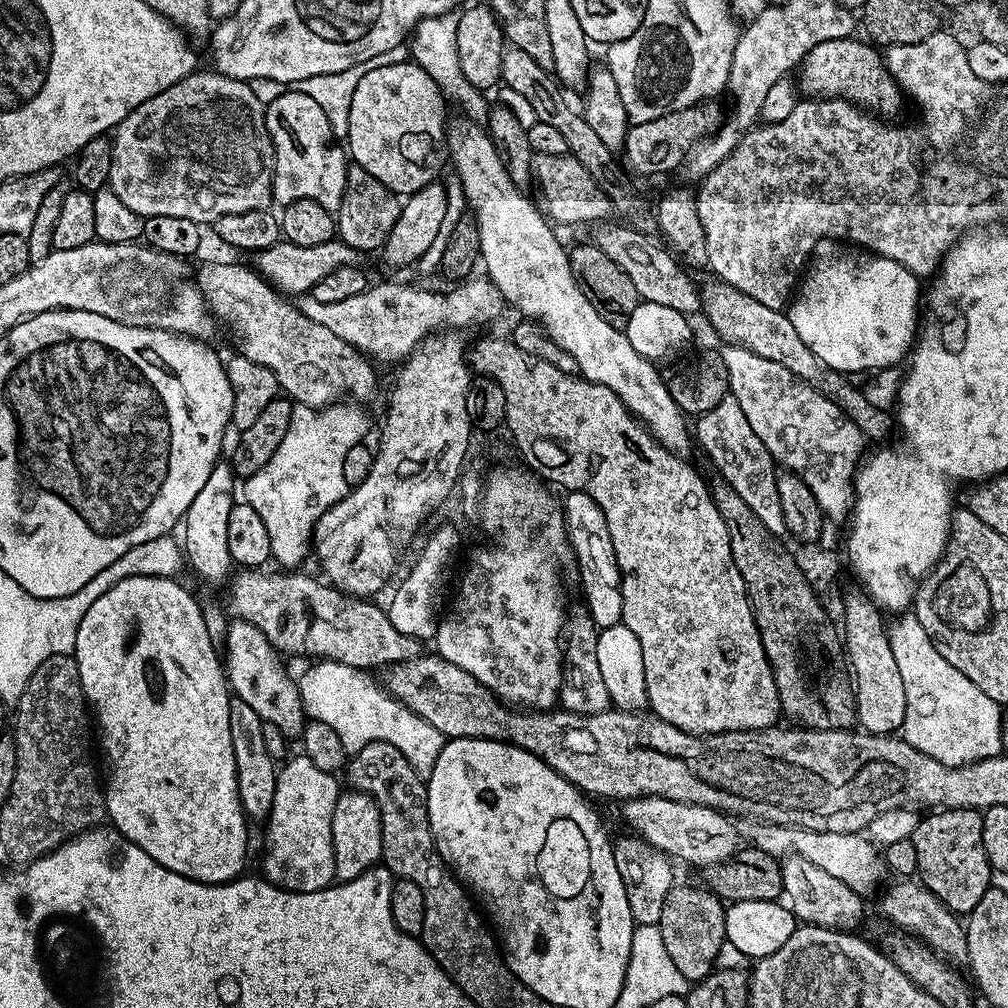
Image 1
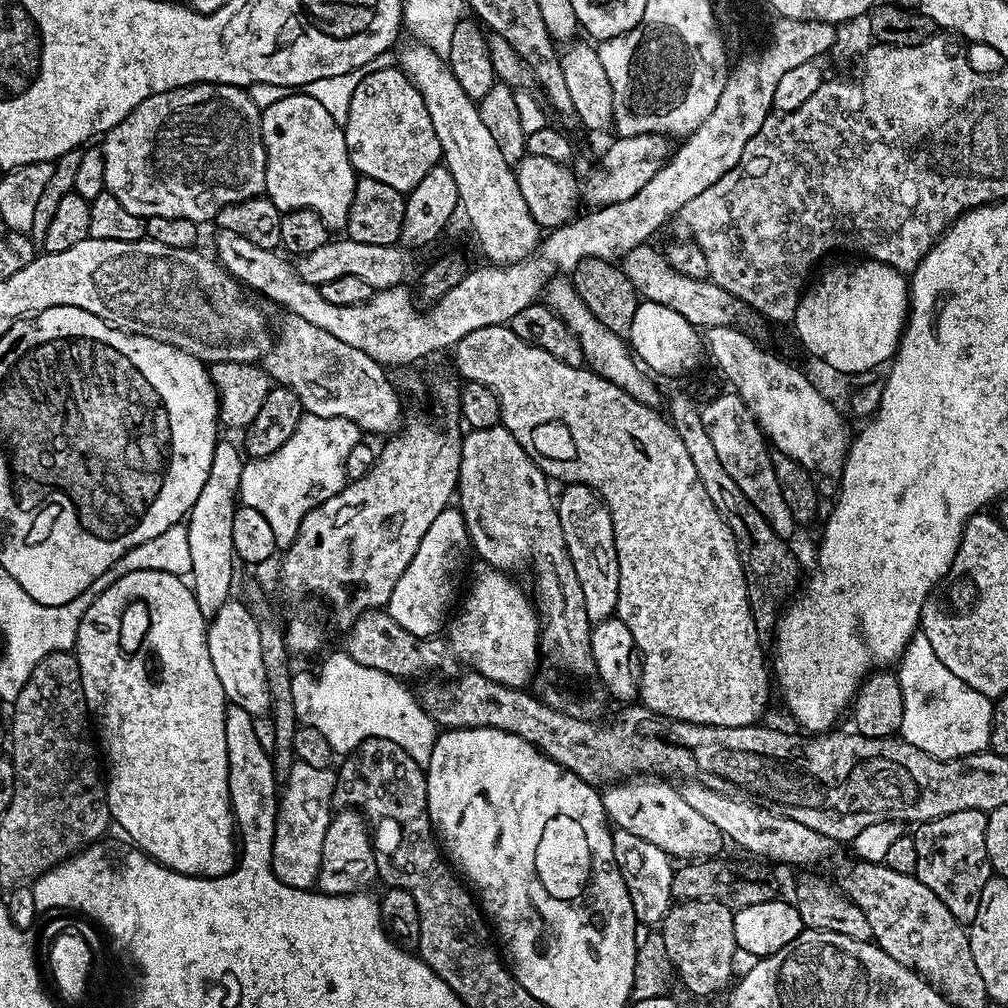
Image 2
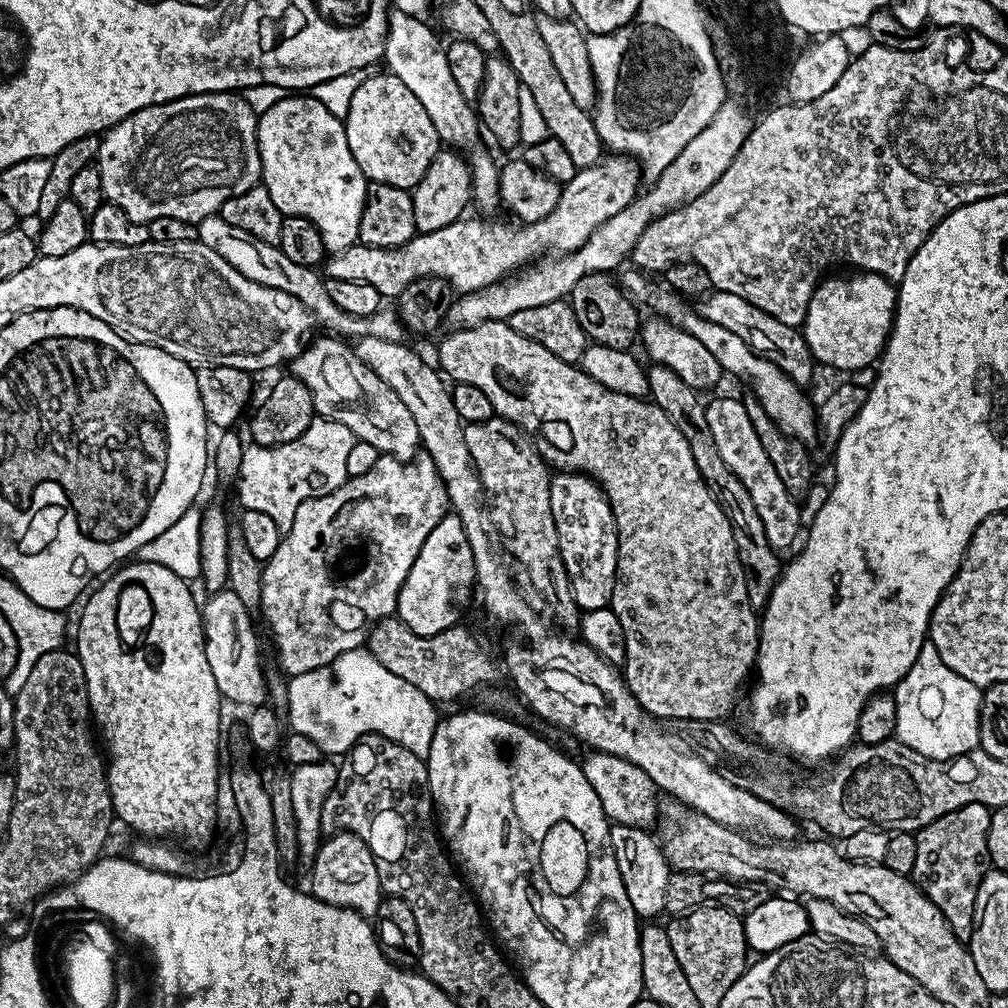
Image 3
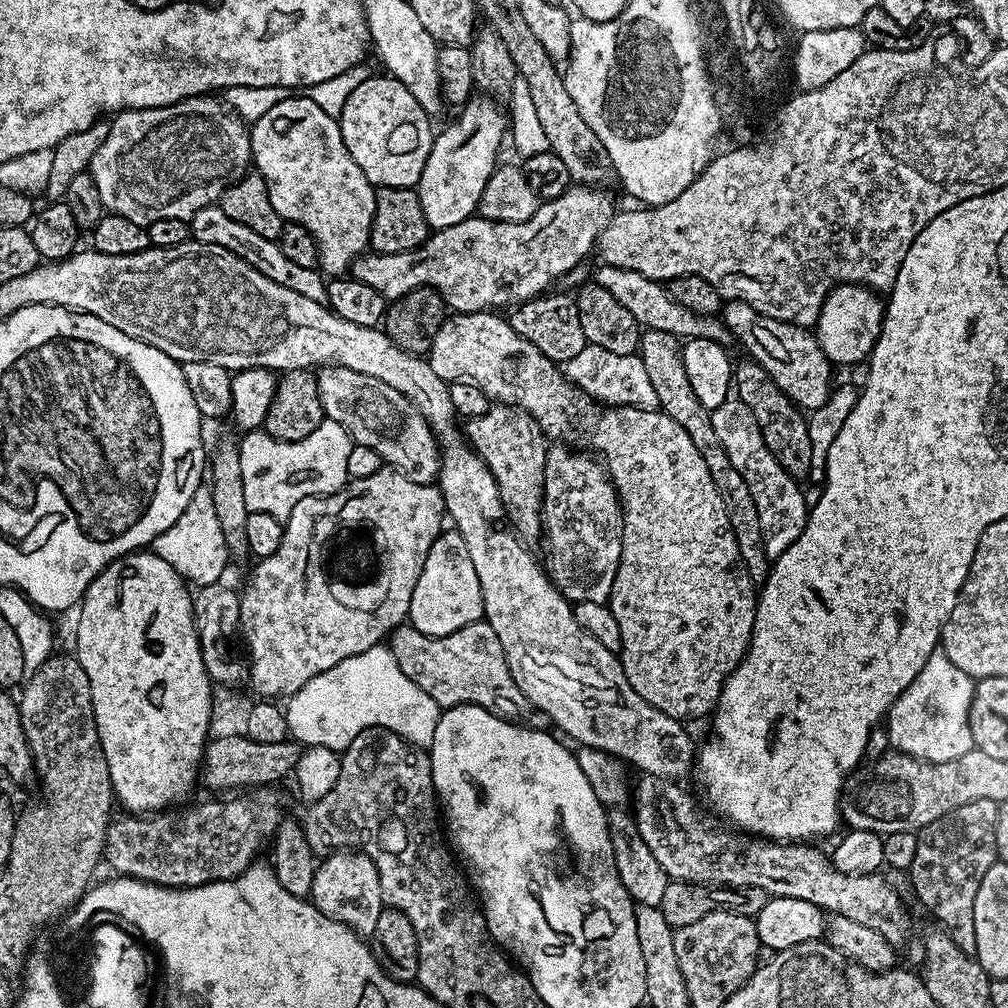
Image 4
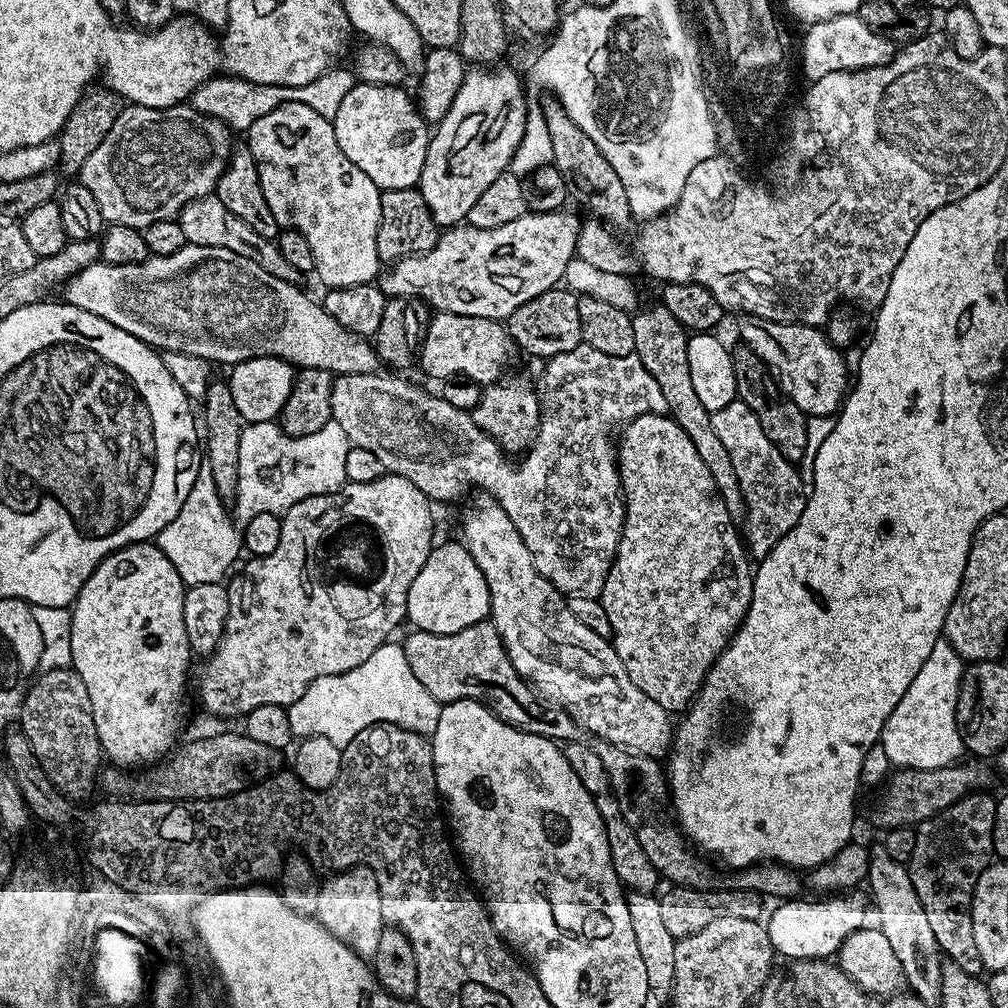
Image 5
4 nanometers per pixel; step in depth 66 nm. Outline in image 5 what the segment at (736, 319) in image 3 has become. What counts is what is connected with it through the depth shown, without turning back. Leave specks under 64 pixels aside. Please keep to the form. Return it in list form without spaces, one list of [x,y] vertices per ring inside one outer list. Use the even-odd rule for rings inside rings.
[[[745,315],[740,324],[742,344],[749,347],[765,363],[779,384],[781,393],[792,400],[799,410],[809,416],[833,416],[839,413],[845,396],[850,391],[850,368],[844,361],[845,353],[837,348],[819,327],[810,324],[783,324],[766,318]]]

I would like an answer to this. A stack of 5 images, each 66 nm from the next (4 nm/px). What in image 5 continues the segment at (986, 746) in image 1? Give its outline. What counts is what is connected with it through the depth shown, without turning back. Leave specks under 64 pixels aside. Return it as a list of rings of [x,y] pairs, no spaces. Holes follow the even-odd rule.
[[[947,638],[934,642],[930,658],[918,670],[914,682],[910,682],[910,690],[902,694],[902,702],[894,706],[894,714],[884,721],[879,742],[886,748],[892,766],[900,770],[938,770],[950,768],[961,759],[960,752],[965,747],[956,725],[956,707],[965,667],[965,661]]]

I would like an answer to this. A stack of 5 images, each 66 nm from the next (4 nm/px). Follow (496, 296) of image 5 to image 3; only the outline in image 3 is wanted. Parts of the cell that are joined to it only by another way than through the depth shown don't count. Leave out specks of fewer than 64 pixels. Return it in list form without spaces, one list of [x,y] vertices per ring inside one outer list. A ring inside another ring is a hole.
[[[608,154],[594,166],[577,170],[574,178],[570,178],[570,182],[561,187],[558,206],[554,206],[554,210],[550,210],[550,214],[546,214],[546,218],[542,218],[538,222],[516,226],[520,228],[507,228],[504,224],[491,224],[488,221],[491,219],[488,218],[480,218],[484,220],[461,218],[450,226],[442,226],[442,230],[419,233],[413,236],[410,242],[397,248],[379,248],[357,242],[351,244],[346,250],[331,253],[323,261],[322,272],[329,280],[366,282],[370,286],[374,286],[374,290],[378,290],[381,297],[384,298],[399,296],[402,290],[406,290],[406,286],[410,286],[410,282],[427,276],[442,277],[460,294],[477,292],[479,288],[496,284],[499,280],[511,277],[521,271],[525,266],[547,257],[544,256],[547,252],[563,254],[578,250],[588,241],[590,234],[594,234],[594,230],[598,230],[598,226],[602,226],[602,222],[614,218],[614,214],[618,214],[618,210],[626,210],[626,206],[630,206],[630,202],[636,199],[641,184],[642,173],[633,157],[623,154]]]

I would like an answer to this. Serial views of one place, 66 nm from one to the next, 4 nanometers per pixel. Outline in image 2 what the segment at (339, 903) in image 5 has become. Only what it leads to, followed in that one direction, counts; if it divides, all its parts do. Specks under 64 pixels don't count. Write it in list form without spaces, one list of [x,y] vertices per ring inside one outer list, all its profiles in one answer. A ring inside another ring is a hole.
[[[340,810],[335,813],[322,842],[322,866],[319,891],[327,896],[345,896],[351,892],[363,892],[368,883],[377,879],[376,845],[370,824],[359,811]]]

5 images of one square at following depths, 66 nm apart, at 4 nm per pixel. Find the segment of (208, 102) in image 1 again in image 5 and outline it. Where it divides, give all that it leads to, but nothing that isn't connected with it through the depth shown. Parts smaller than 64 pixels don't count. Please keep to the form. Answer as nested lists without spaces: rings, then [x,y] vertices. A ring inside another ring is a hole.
[[[187,103],[172,108],[128,104],[118,114],[118,122],[110,126],[110,134],[102,138],[102,146],[98,146],[98,150],[94,150],[80,167],[78,180],[94,194],[105,225],[117,224],[142,230],[159,220],[179,217],[189,202],[215,193],[218,178],[228,165],[234,147],[231,135],[233,133],[227,124],[212,116],[204,116]]]

